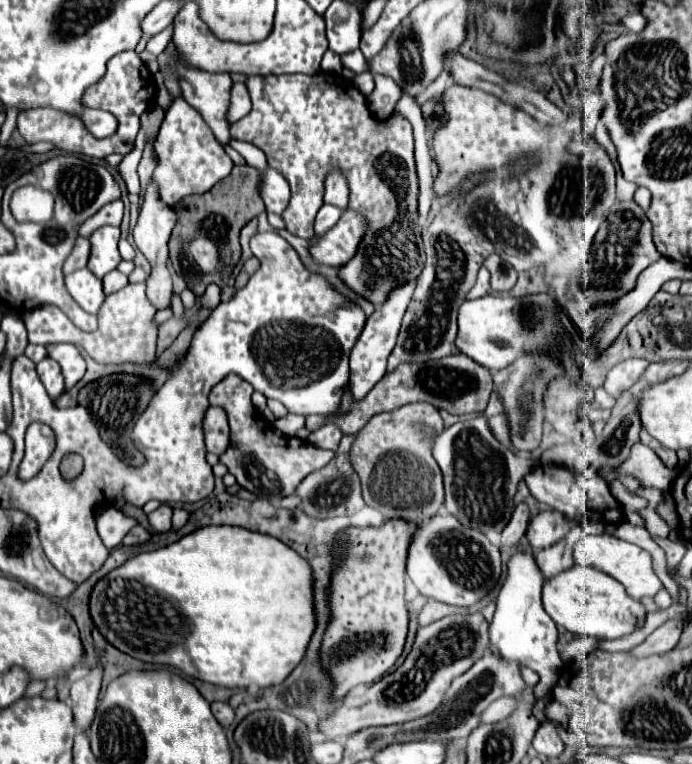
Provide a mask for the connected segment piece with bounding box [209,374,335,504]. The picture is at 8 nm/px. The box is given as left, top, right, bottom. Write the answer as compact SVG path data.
M229 374L209 394L211 406L221 406L227 412L231 426L231 444L225 454L219 456L219 462L229 468L239 486L253 492L257 498L277 504L281 498L291 496L305 476L329 464L335 452L321 450L307 440L297 440L289 436L279 438L273 432L273 426L269 428L269 424L261 416L257 416L257 410L251 404L251 394L253 386L237 374Z

